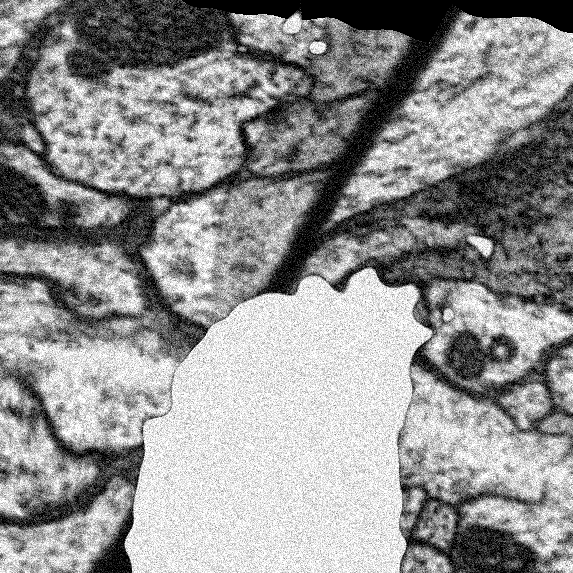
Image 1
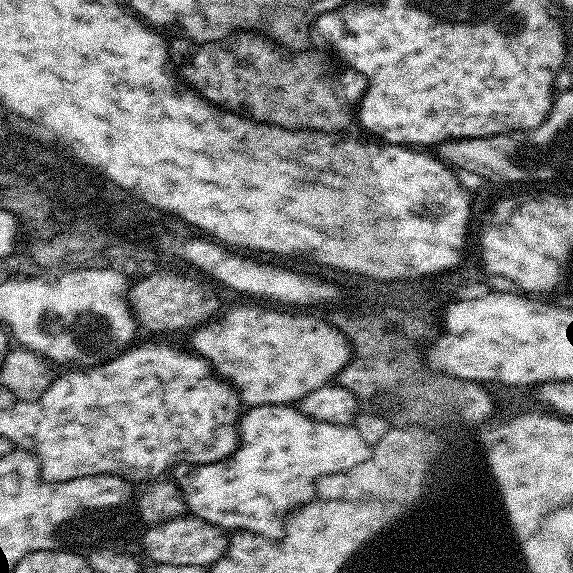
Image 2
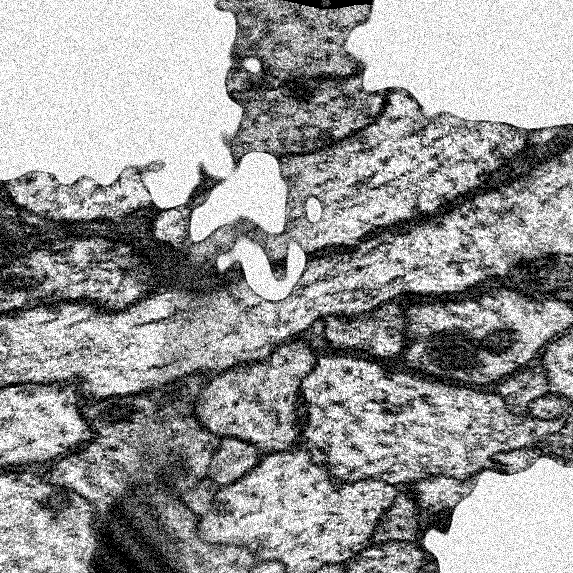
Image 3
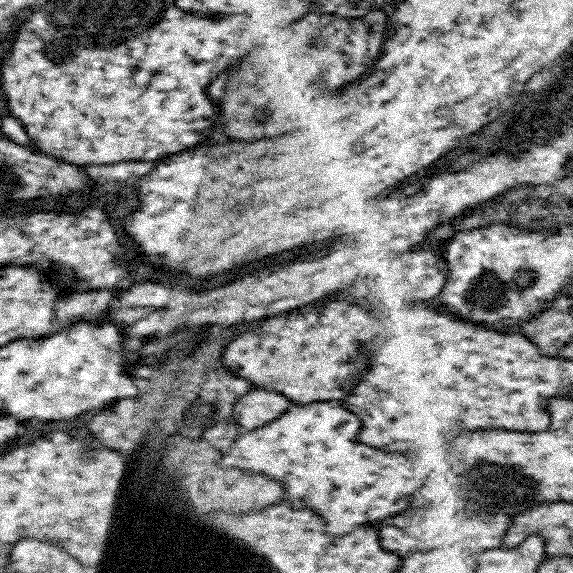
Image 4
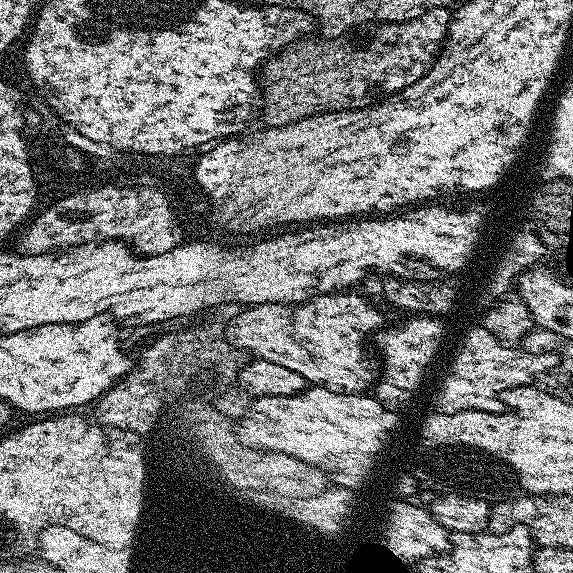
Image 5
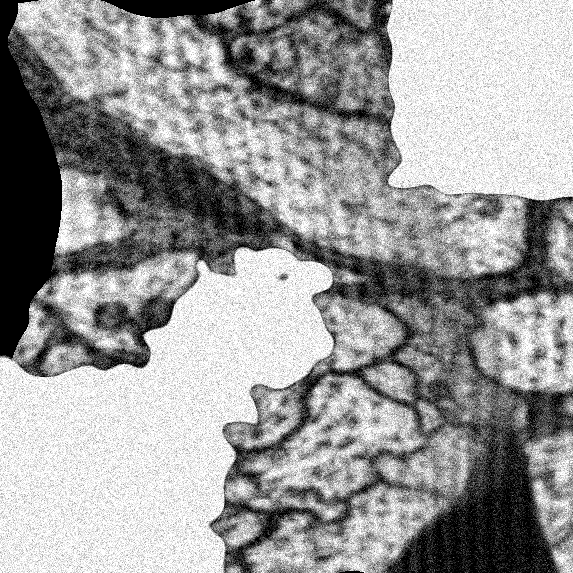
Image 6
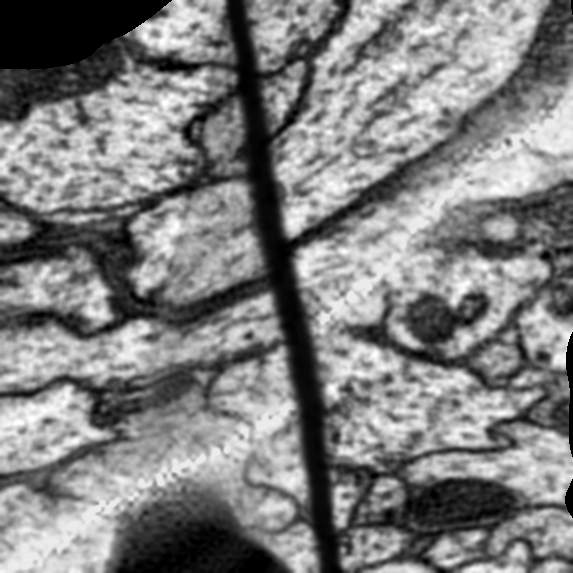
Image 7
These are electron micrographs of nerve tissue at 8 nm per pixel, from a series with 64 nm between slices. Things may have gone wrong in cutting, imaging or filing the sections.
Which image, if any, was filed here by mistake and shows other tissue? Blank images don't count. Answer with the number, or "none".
none

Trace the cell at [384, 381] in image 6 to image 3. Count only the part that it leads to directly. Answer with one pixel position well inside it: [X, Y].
[233, 460]

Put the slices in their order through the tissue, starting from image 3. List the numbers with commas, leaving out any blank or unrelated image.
3, 5, 7, 4, 1, 2, 6

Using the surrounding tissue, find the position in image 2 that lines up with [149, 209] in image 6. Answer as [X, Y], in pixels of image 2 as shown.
[71, 228]

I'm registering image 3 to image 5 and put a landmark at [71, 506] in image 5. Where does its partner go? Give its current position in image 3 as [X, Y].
[14, 559]

